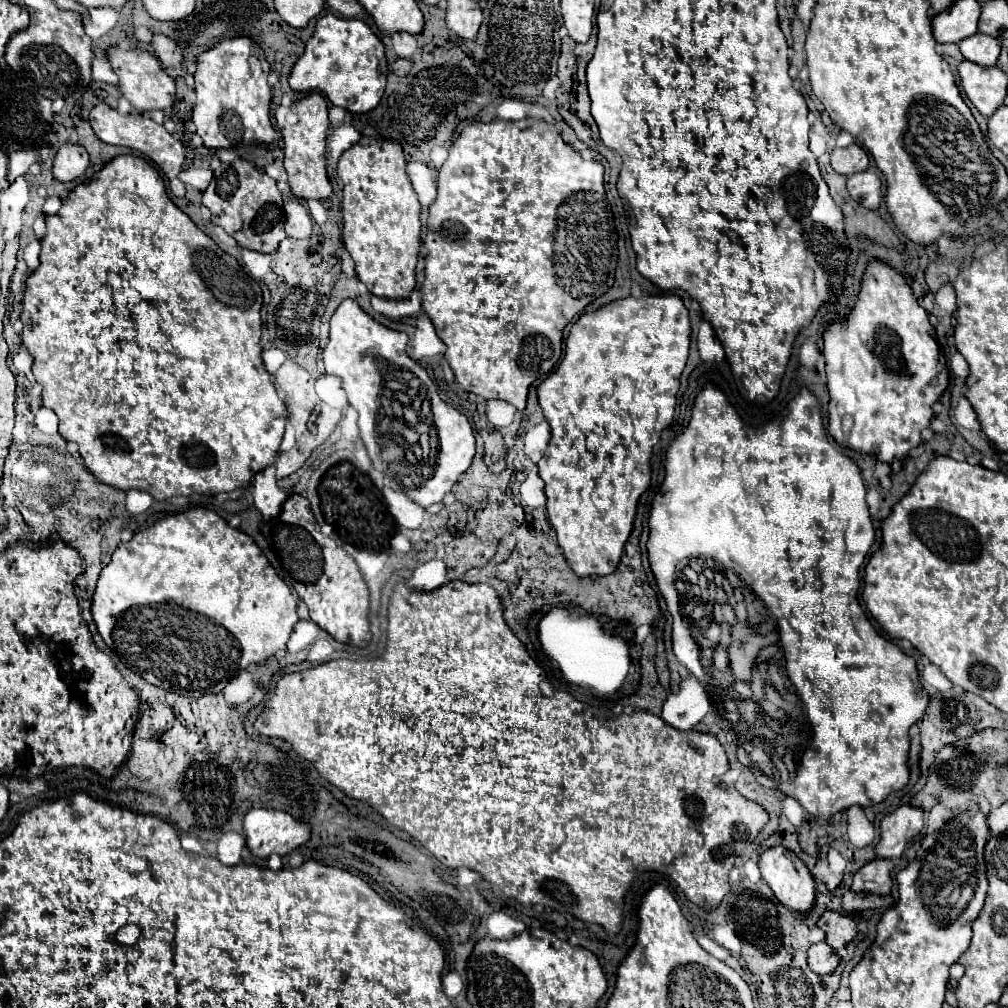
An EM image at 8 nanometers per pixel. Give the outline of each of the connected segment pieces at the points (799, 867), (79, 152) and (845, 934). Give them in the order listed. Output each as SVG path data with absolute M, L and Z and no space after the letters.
M777 845L761 853L759 869L775 897L793 911L805 913L815 901L815 881L807 865L787 847Z
M63 143L53 159L53 175L55 179L67 183L75 177L83 175L89 165L89 153L79 143Z
M825 911L819 917L817 927L825 931L827 943L831 947L841 949L841 947L845 947L857 935L855 923L857 921L855 921L853 915L839 915L839 913L833 913L833 911Z

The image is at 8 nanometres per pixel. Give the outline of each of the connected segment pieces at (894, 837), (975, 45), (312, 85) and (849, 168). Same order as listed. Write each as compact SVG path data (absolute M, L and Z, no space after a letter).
M911 805L899 807L897 811L883 817L879 825L881 839L875 845L875 855L887 859L901 857L907 841L913 839L921 829L923 829L923 811Z
M975 33L959 43L961 53L967 61L981 65L981 67L991 67L997 63L999 57L999 41L993 39L991 35Z
M323 15L313 37L305 45L305 53L293 65L289 85L293 91L319 91L331 105L345 107L353 113L367 113L377 107L387 81L387 59L381 39L361 19Z
M851 143L843 149L833 149L831 167L841 175L853 175L869 167L869 155L861 145Z

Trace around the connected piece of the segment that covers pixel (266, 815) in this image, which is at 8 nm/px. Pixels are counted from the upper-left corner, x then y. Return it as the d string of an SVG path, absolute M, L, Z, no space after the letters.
M251 809L245 815L243 831L249 851L267 859L271 853L287 855L309 839L309 827L303 821L275 809Z

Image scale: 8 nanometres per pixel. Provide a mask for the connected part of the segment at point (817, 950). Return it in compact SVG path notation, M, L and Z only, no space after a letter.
M823 941L823 943L817 943L817 945L811 945L807 949L807 963L809 963L809 969L817 975L825 975L825 973L831 973L835 971L835 967L839 965L839 957L837 953Z

